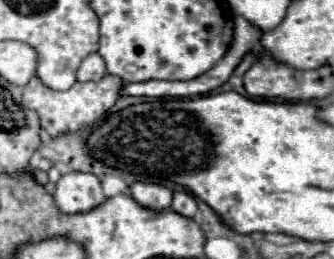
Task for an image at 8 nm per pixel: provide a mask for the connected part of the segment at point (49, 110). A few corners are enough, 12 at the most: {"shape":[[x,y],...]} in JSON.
{"shape":[[40,77],[22,105],[50,137],[90,127],[120,99],[120,77],[48,89]]}

